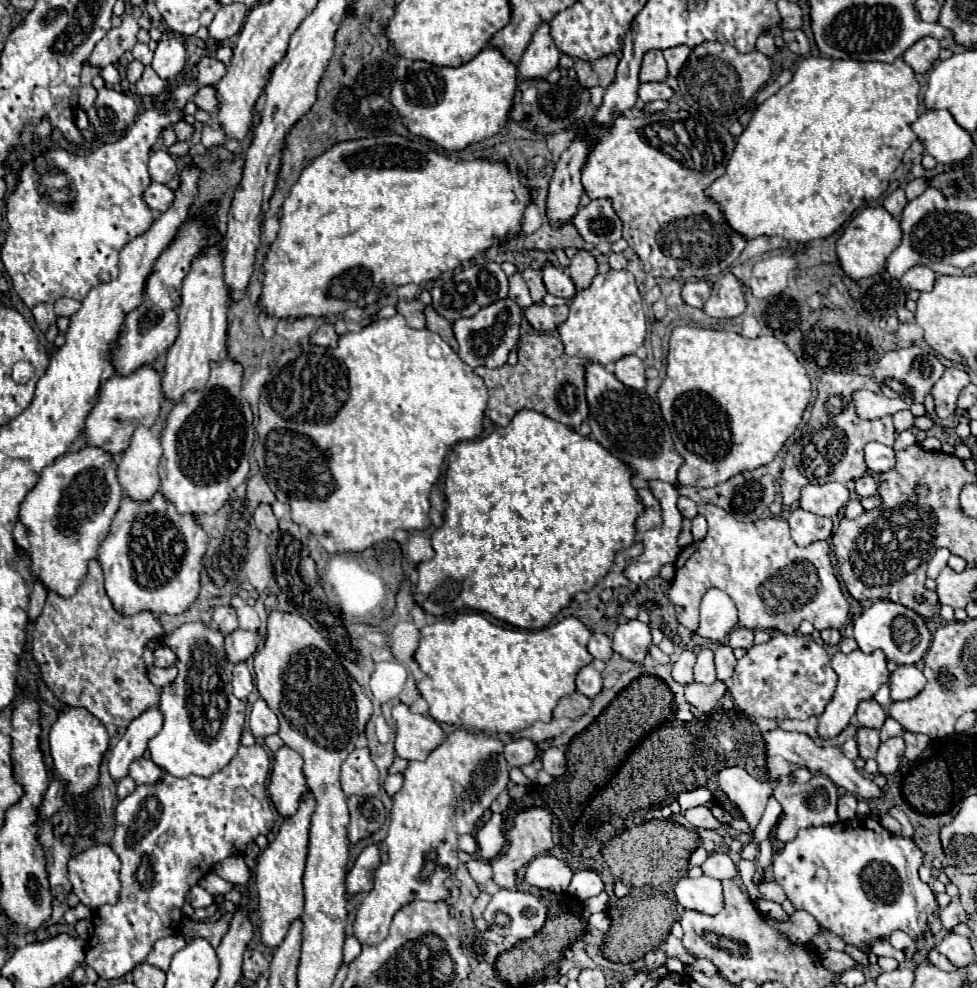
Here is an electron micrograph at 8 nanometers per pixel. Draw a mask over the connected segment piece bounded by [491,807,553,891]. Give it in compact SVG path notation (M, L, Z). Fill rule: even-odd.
M533 807L529 811L519 813L515 817L515 825L509 831L505 831L505 839L507 839L507 845L503 847L503 851L497 855L497 859L491 859L493 881L499 885L500 889L515 891L517 869L529 865L537 855L541 855L541 853L545 853L545 851L549 851L553 847L549 811L545 811L541 807Z

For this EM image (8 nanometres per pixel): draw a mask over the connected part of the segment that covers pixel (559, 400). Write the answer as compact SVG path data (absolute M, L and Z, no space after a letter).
M525 333L519 339L519 361L517 365L505 363L503 367L489 369L477 367L475 373L489 387L489 405L485 415L497 425L509 425L521 409L533 409L553 421L567 425L569 429L579 429L587 419L587 399L585 399L585 379L583 365L587 361L579 357L569 357L563 353L563 345L557 337L543 333Z

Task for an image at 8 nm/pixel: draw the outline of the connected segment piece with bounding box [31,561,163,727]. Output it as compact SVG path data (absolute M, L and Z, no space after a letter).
M99 561L89 563L89 573L77 593L69 599L63 599L55 593L47 595L41 617L33 629L33 657L39 665L41 679L55 693L55 697L69 707L83 707L91 715L95 715L101 723L113 723L117 727L127 727L133 719L137 719L147 709L155 707L159 701L161 689L151 685L147 677L147 669L143 665L141 653L145 643L153 637L163 637L163 629L159 621L149 611L141 611L133 617L123 617L113 611L111 601L103 589L103 571Z

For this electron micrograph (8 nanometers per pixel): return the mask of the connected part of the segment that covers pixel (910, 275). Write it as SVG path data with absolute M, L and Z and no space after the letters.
M915 265L901 277L901 287L905 287L907 291L909 289L929 291L933 289L933 283L935 283L935 273L925 265Z

